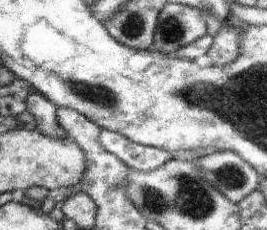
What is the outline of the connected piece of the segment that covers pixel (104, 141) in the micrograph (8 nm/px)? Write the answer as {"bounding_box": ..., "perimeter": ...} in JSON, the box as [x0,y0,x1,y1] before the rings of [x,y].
{"bounding_box":[99,128,174,172],"perimeter":[[[101,128],[99,142],[129,168],[139,172],[151,172],[161,168],[167,161],[174,160],[174,153],[152,146],[143,146],[130,141],[119,133]]]}

